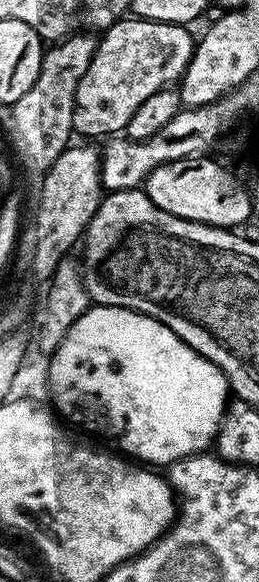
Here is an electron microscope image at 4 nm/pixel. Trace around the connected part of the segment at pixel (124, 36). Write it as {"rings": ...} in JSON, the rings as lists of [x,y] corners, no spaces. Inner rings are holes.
{"rings":[[[126,16],[113,23],[108,30],[100,35],[97,51],[91,60],[91,64],[87,68],[87,72],[83,72],[83,80],[79,80],[79,88],[75,92],[75,104],[73,105],[73,129],[78,135],[82,134],[82,139],[97,140],[93,138],[104,139],[106,136],[116,135],[118,132],[124,131],[125,125],[131,120],[131,116],[135,116],[135,112],[139,112],[139,104],[143,104],[145,100],[155,96],[155,92],[172,87],[174,84],[180,83],[182,76],[185,74],[185,69],[189,66],[190,60],[193,59],[195,49],[195,38],[188,34],[188,29],[185,26],[176,26],[170,22],[152,22],[146,18],[136,16]]]}

